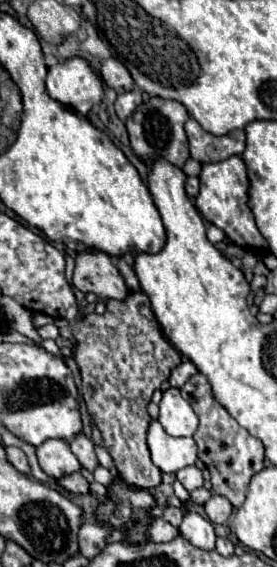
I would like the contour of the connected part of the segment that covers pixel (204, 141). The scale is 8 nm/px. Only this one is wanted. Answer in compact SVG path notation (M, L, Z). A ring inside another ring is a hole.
M189 119L185 123L185 133L189 139L191 157L199 163L223 161L231 155L241 155L245 149L245 131L243 129L235 129L225 135L211 135L211 133L203 131L195 119Z

